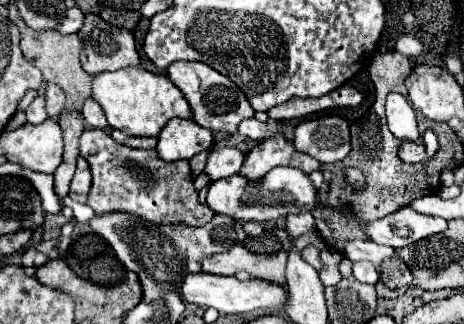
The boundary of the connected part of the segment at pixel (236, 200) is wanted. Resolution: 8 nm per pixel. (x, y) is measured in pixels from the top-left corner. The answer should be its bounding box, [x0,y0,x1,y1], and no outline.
[206,167,318,221]

